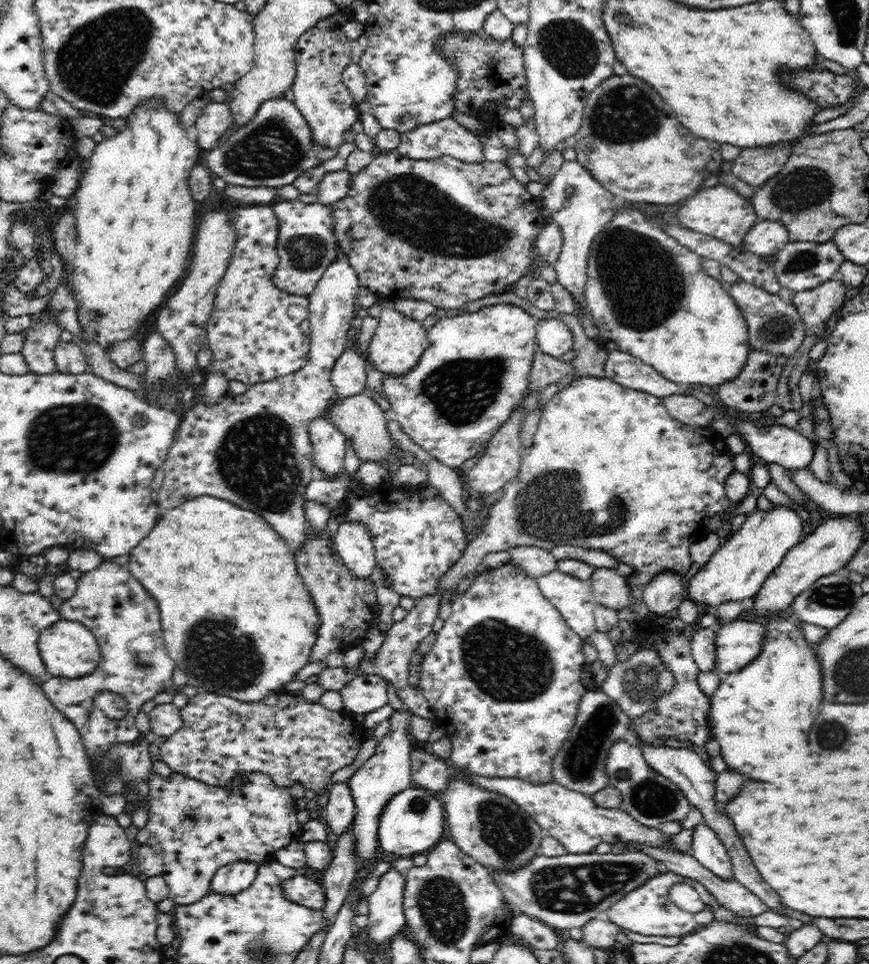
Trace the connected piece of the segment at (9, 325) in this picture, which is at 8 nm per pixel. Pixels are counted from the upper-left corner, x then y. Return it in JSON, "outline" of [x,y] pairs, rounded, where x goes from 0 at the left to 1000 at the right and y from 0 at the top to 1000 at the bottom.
{"outline":[[[54,318],[46,324],[21,329],[7,329],[6,340],[8,346],[28,348],[24,366],[29,369],[32,386],[41,389],[58,389],[64,387],[64,377],[62,377],[63,361],[69,355],[69,348],[74,340],[68,336],[69,322],[59,322]]]}

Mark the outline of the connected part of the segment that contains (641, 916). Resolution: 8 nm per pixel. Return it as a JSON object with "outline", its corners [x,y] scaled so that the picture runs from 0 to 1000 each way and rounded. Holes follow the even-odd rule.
{"outline":[[[766,904],[764,907],[750,910],[743,917],[735,919],[731,924],[724,925],[713,934],[710,934],[700,944],[696,944],[694,951],[697,955],[702,955],[713,962],[715,965],[720,964],[732,969],[785,972],[794,967],[799,961],[803,961],[803,959],[817,959],[823,953],[818,943],[825,939],[827,938],[825,938],[824,933],[815,926],[815,922],[809,917],[773,904]],[[785,916],[803,924],[808,936],[814,938],[810,944],[806,944],[806,946],[789,946],[771,934],[771,922],[777,917]]]}

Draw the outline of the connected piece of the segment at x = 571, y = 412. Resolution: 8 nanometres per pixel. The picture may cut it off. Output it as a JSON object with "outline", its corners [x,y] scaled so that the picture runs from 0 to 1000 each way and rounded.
{"outline":[[[697,390],[662,392],[654,400],[647,401],[643,407],[625,421],[624,430],[613,452],[612,462],[608,465],[600,466],[600,484],[596,492],[581,504],[575,513],[574,521],[571,521],[571,523],[565,526],[559,546],[557,546],[552,554],[542,560],[537,571],[534,572],[532,581],[505,602],[505,612],[507,612],[507,614],[479,621],[474,634],[460,643],[460,645],[452,646],[446,655],[446,660],[444,660],[442,667],[435,674],[435,678],[433,678],[432,685],[426,686],[426,683],[418,683],[414,691],[415,696],[419,697],[419,699],[437,700],[451,707],[451,712],[456,713],[458,722],[460,722],[463,728],[465,728],[466,732],[468,732],[474,740],[479,743],[498,747],[499,738],[495,734],[495,729],[488,725],[484,715],[476,715],[476,713],[472,713],[472,709],[470,709],[470,689],[472,689],[472,683],[476,680],[476,676],[479,676],[479,672],[481,672],[481,668],[486,666],[486,663],[498,657],[499,643],[504,640],[504,633],[512,622],[512,619],[517,616],[517,610],[524,610],[536,595],[548,592],[549,587],[563,573],[582,572],[585,568],[591,568],[591,566],[618,566],[619,568],[628,571],[633,571],[639,566],[689,568],[690,571],[695,571],[695,573],[702,573],[702,576],[713,581],[713,584],[730,588],[728,594],[722,599],[722,604],[726,610],[726,615],[732,620],[739,620],[743,605],[748,604],[755,595],[759,595],[759,593],[764,593],[764,591],[778,590],[779,593],[787,593],[789,596],[794,596],[797,593],[799,588],[793,575],[795,564],[808,560],[816,553],[817,538],[823,537],[827,532],[833,532],[840,526],[842,520],[835,513],[833,503],[837,496],[845,489],[847,489],[847,487],[843,479],[843,472],[835,463],[833,453],[819,442],[804,443],[785,440],[771,432],[771,428],[764,421],[763,413],[717,401],[715,398],[707,396]]]}

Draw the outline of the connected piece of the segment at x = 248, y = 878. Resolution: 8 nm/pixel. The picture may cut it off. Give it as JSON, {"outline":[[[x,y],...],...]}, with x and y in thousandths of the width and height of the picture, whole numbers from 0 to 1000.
{"outline":[[[276,892],[253,899],[243,913],[243,923],[246,925],[278,925],[285,921],[296,910],[301,894]]]}

